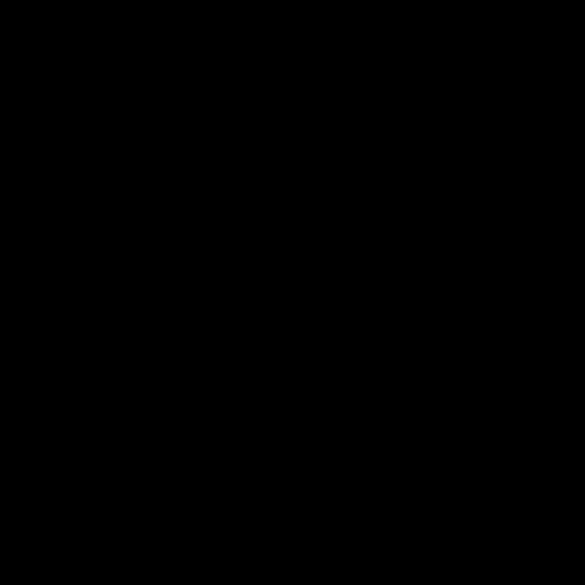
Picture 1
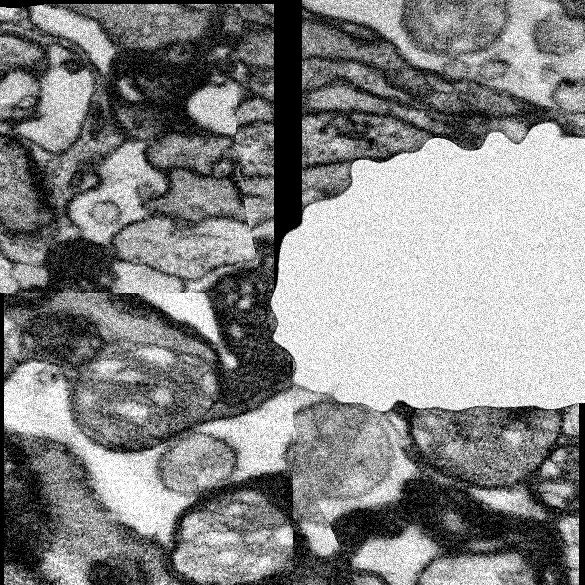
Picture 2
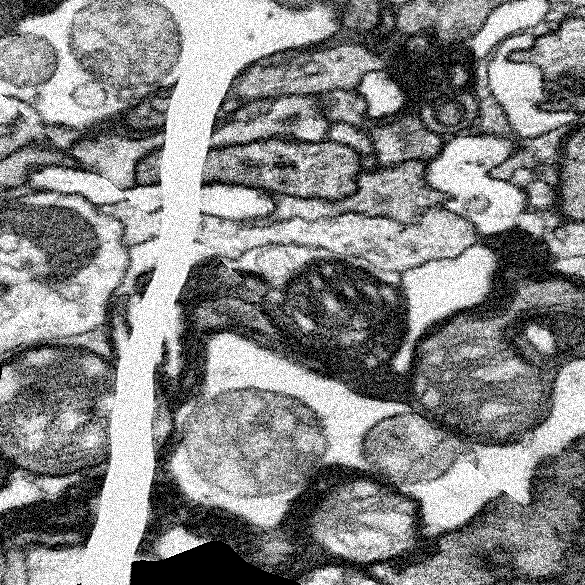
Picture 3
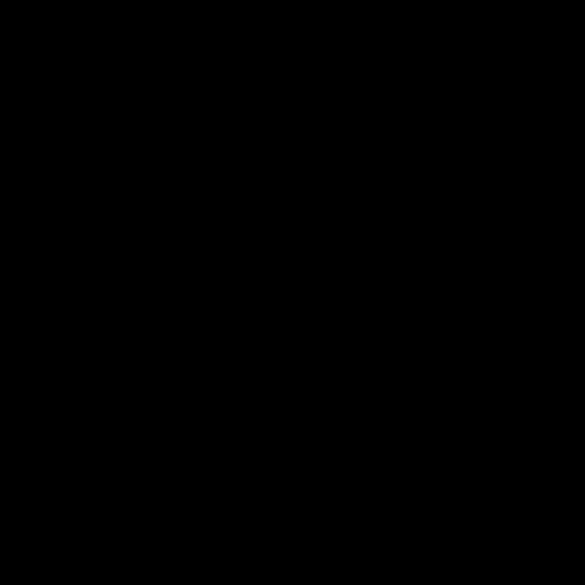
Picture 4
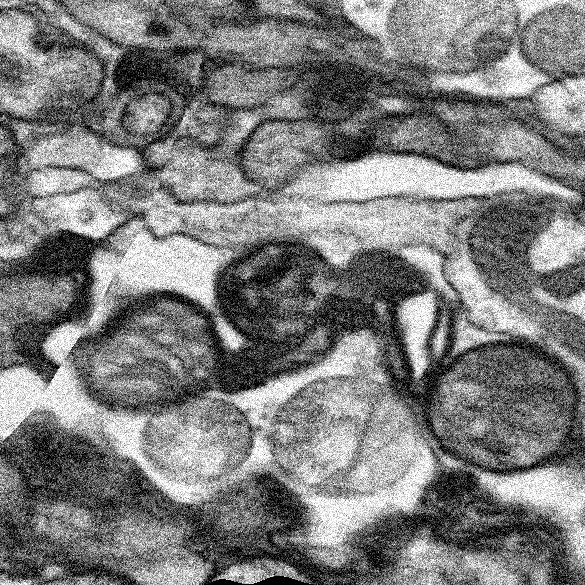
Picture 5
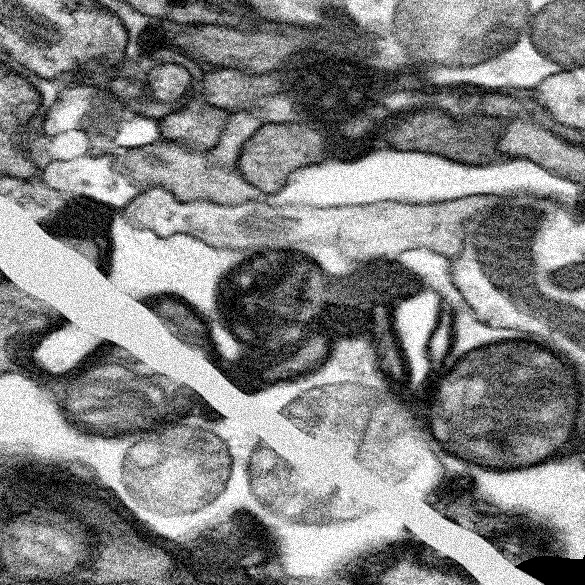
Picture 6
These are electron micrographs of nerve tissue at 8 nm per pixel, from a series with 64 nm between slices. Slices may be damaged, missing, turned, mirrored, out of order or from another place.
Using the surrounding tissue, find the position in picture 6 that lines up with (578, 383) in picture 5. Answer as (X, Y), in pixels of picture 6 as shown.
(584, 378)

